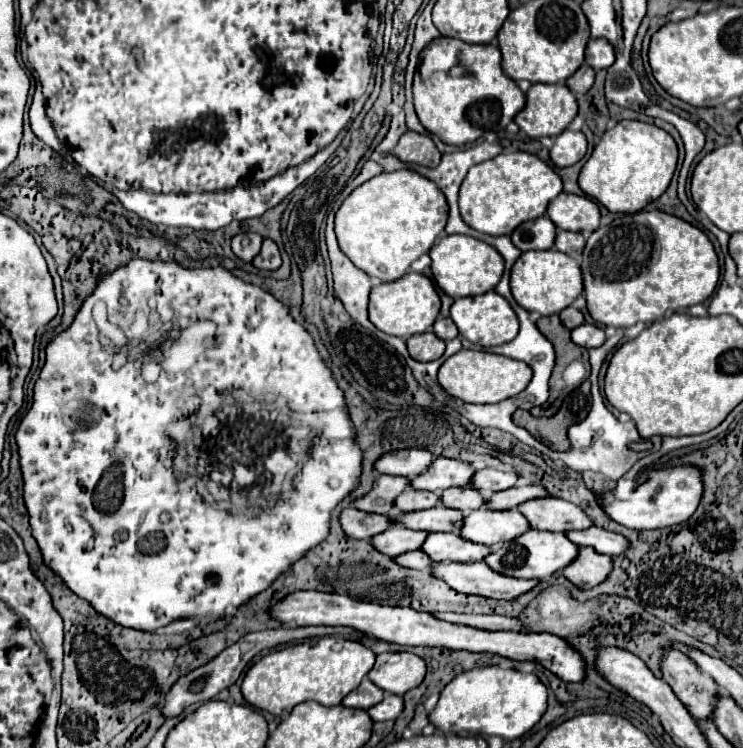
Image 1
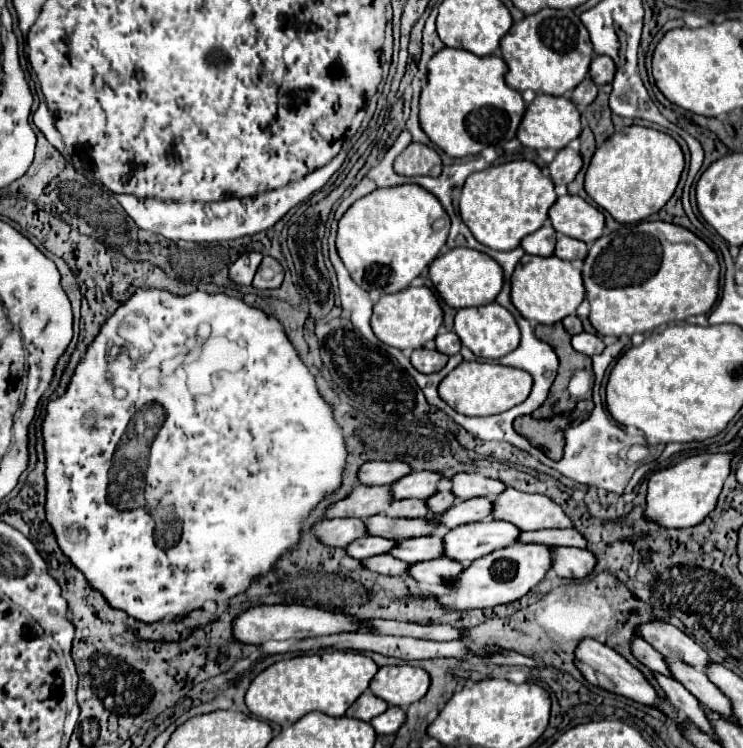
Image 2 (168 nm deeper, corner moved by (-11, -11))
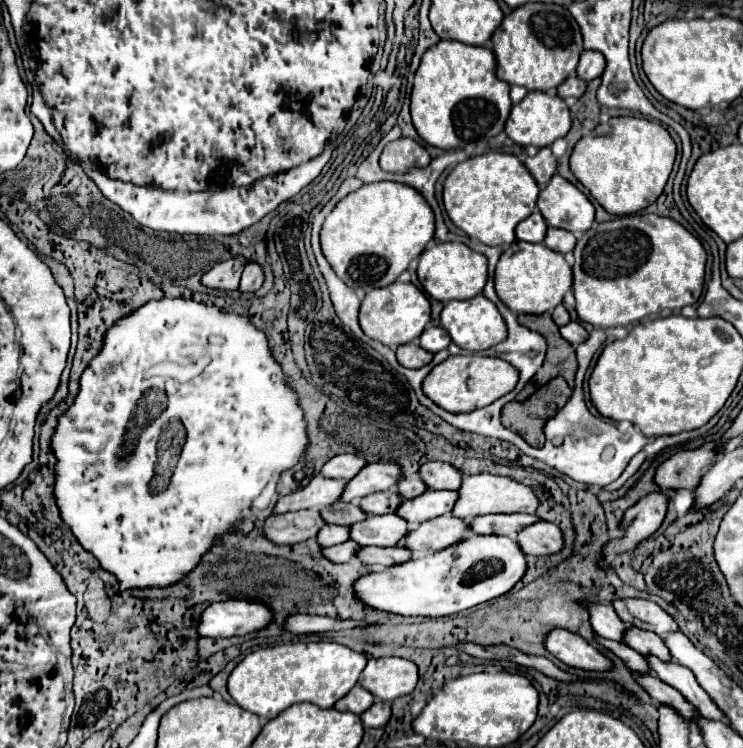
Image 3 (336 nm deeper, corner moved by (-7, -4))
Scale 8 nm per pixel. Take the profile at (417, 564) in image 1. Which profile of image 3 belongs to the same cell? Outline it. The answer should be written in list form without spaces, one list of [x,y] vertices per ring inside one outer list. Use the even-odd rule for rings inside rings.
[[[349,540],[347,544],[337,544],[335,548],[325,548],[323,554],[325,554],[327,558],[335,560],[335,562],[351,562],[351,560],[357,558],[357,550],[359,550],[359,548],[361,548],[361,546],[359,546],[357,542]]]

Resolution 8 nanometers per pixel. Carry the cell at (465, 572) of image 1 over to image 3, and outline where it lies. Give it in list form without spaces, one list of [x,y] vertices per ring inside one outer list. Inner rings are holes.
[[[405,546],[395,548],[361,548],[359,560],[369,571],[387,570],[395,564],[405,564],[411,560],[411,550]]]

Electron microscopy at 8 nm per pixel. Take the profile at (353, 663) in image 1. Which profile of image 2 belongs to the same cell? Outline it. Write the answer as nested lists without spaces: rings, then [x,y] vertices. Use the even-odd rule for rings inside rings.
[[[321,651],[281,659],[269,665],[251,681],[245,693],[245,705],[255,717],[273,721],[281,727],[293,725],[297,719],[311,711],[341,717],[357,701],[357,697],[367,691],[377,669],[379,667],[375,665],[375,661],[363,653]]]

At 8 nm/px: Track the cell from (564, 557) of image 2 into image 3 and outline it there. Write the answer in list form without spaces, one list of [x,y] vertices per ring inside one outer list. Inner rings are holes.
[[[541,520],[539,524],[533,524],[531,528],[525,528],[517,536],[519,546],[523,546],[525,554],[531,556],[549,556],[549,554],[559,554],[565,546],[563,542],[563,532],[557,524]]]

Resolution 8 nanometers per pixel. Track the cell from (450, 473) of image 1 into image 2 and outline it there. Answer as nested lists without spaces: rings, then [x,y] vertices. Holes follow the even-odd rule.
[[[421,471],[405,475],[403,479],[397,479],[391,485],[393,499],[427,499],[437,491],[437,479],[441,479],[439,473],[433,471]]]

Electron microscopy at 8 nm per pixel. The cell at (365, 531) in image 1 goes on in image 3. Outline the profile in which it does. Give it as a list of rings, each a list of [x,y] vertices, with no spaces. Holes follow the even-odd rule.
[[[297,510],[287,514],[273,514],[265,520],[265,536],[279,544],[299,544],[309,538],[317,538],[319,530],[327,522],[317,510]]]

